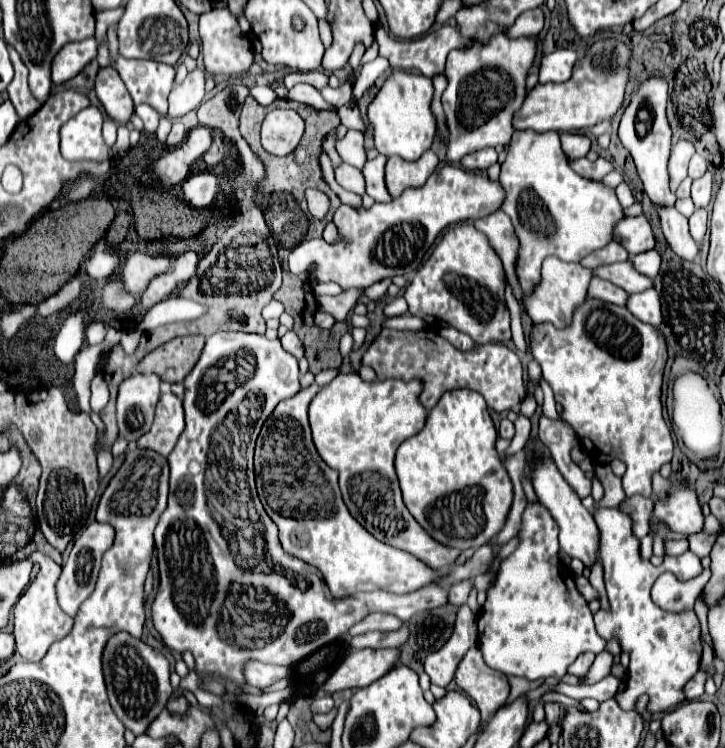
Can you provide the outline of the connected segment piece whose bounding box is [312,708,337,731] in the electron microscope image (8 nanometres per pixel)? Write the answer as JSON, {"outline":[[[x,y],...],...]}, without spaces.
{"outline":[[[333,708],[327,714],[317,714],[312,716],[312,721],[318,726],[321,731],[327,730],[331,727],[335,716],[337,713],[337,708]]]}

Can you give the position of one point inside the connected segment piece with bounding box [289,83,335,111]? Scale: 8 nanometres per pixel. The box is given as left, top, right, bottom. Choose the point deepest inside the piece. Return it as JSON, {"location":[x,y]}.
{"location":[304,93]}

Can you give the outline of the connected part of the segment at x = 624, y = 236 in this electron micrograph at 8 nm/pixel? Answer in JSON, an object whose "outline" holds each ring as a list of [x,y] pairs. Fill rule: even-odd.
{"outline":[[[643,215],[623,217],[621,221],[617,221],[613,227],[613,239],[617,243],[621,243],[629,255],[643,253],[643,251],[649,251],[655,247],[653,229]]]}

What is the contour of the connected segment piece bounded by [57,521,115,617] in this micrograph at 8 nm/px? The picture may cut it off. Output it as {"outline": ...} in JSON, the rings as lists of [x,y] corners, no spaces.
{"outline":[[[95,521],[95,523],[90,523],[86,526],[77,536],[74,540],[73,549],[69,553],[69,559],[63,565],[63,573],[61,573],[59,581],[57,581],[59,605],[71,617],[79,611],[79,605],[93,593],[93,587],[95,587],[95,581],[97,581],[97,573],[101,569],[101,557],[113,545],[115,529],[111,525],[107,525],[107,523],[97,523]]]}

